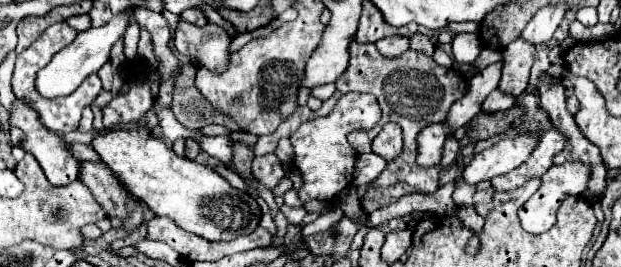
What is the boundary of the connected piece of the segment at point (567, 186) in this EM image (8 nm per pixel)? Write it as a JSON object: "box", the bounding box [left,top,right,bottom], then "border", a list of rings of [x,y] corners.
{"box":[519,163,589,233],"border":[[[581,163],[553,165],[541,177],[541,187],[519,209],[519,219],[525,231],[543,233],[555,225],[559,205],[569,193],[583,193],[587,189],[589,169]]]}

